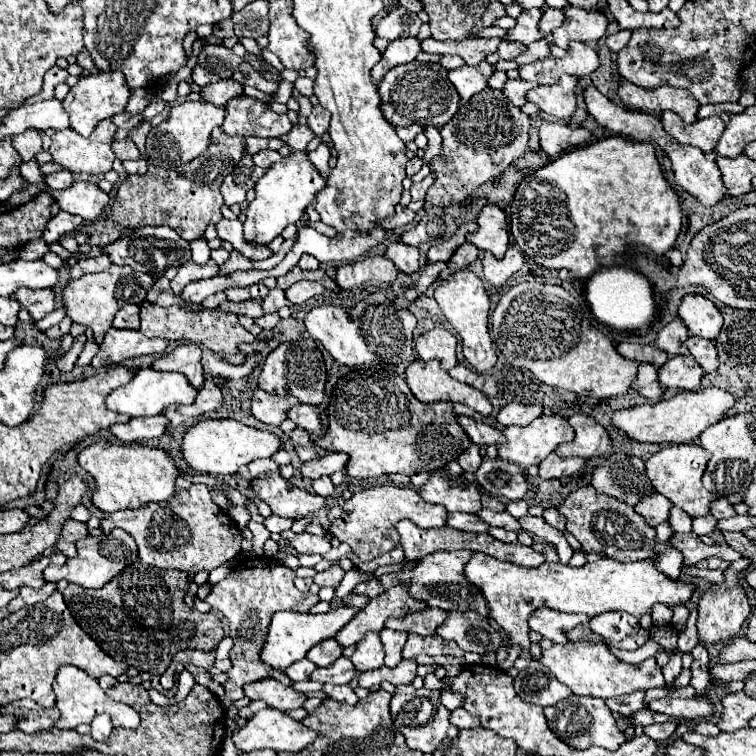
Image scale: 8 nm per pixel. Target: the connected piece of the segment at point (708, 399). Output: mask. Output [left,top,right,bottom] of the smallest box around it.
[611,388,735,444]

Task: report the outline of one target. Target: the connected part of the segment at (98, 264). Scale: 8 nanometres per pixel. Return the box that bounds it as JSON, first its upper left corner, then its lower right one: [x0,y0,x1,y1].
[67,256,111,278]

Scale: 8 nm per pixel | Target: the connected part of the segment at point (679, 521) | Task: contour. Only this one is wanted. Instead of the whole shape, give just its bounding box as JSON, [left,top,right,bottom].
[669,506,691,532]

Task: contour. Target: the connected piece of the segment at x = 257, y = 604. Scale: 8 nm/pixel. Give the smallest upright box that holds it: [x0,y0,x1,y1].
[205,558,319,708]

